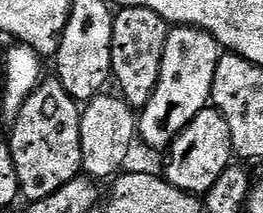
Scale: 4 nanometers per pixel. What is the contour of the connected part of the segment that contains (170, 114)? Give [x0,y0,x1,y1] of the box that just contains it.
[138,25,224,147]

